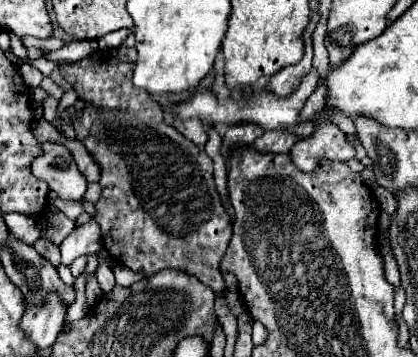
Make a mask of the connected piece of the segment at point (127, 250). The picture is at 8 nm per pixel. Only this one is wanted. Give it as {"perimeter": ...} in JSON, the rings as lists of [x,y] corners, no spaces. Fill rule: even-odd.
{"perimeter":[[[120,47],[96,51],[82,61],[60,65],[62,75],[74,87],[78,97],[90,103],[74,117],[74,131],[76,139],[86,145],[102,171],[102,195],[96,203],[96,221],[102,227],[102,245],[116,263],[144,273],[146,277],[168,267],[180,269],[220,293],[224,291],[220,261],[232,237],[232,221],[228,211],[222,207],[214,185],[212,159],[204,149],[196,147],[164,121],[162,107],[152,95],[146,95],[146,91],[138,91],[132,85],[130,75],[134,71],[134,59],[134,49]]]}

